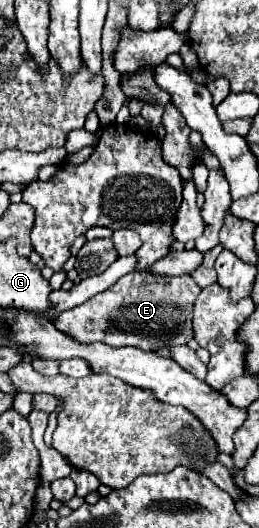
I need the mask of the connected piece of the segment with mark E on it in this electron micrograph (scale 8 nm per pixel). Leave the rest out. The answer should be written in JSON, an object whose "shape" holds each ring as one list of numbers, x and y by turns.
{"shape":[[135,271,87,303,57,315,55,327,79,343,101,341,111,347,131,345,143,351,165,351,193,339,193,303,199,291,201,287,189,275,159,277]]}

